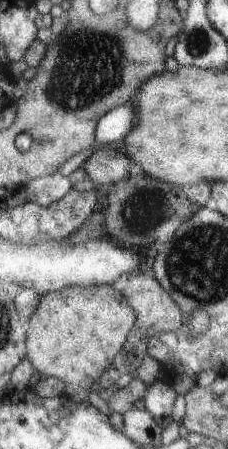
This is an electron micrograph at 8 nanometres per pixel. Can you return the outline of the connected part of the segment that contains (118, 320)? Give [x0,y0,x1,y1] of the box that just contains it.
[26,284,135,397]

